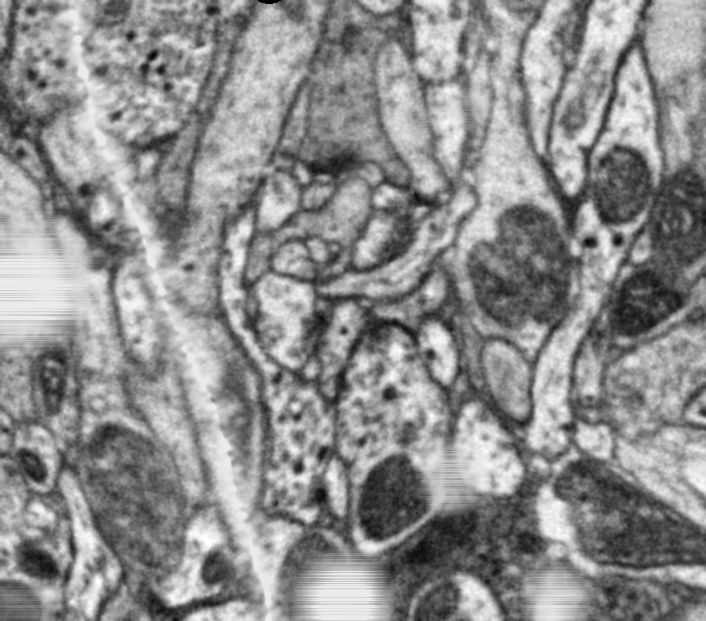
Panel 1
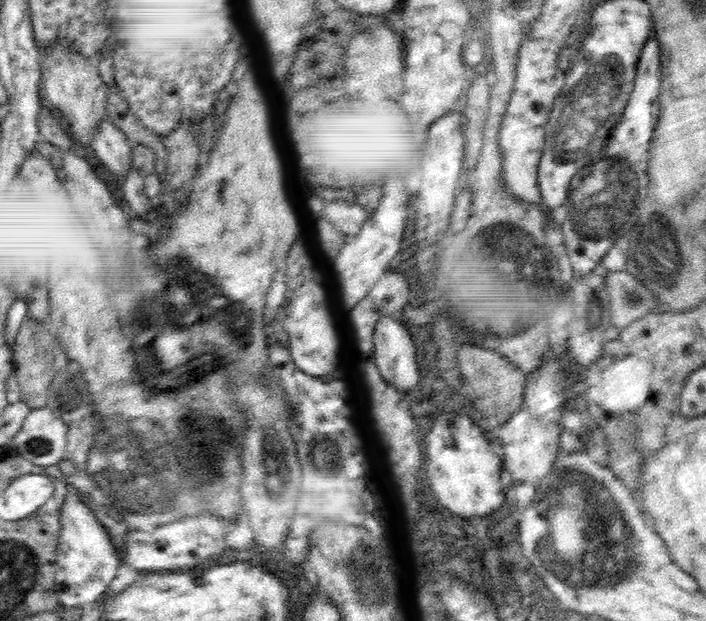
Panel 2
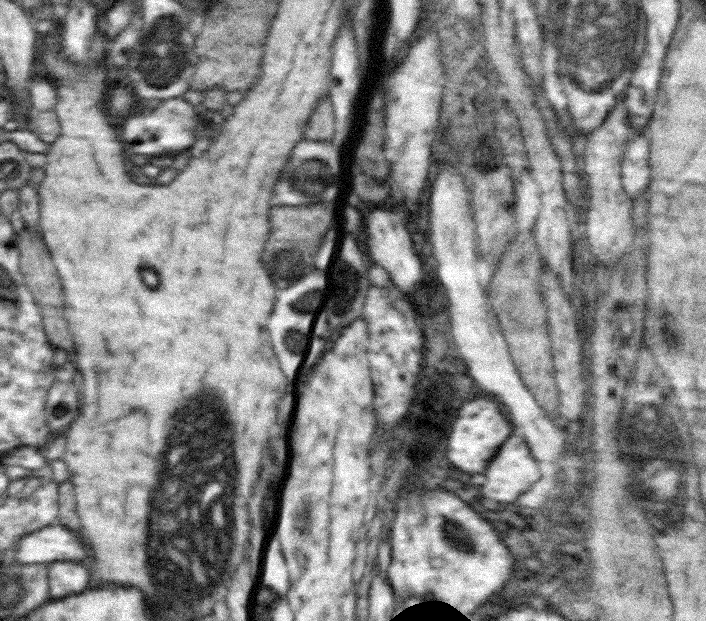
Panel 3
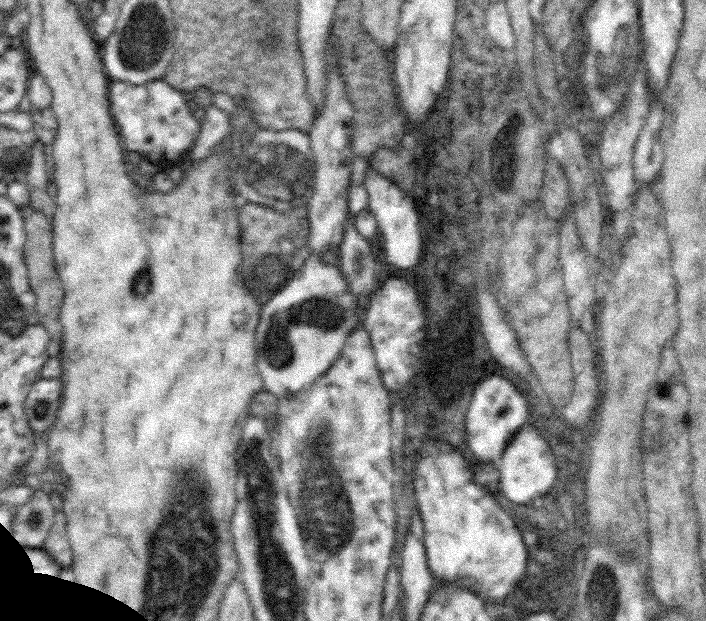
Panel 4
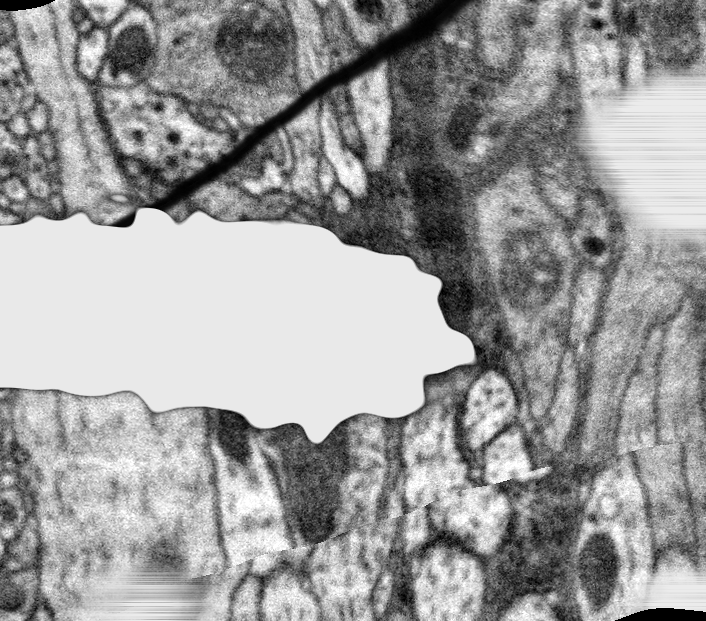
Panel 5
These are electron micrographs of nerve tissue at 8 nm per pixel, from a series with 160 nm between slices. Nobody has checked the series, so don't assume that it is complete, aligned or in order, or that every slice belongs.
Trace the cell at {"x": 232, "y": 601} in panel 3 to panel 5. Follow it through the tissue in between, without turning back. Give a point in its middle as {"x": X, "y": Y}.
{"x": 246, "y": 619}

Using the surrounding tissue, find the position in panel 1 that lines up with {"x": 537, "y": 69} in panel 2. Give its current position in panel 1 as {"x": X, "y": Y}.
{"x": 535, "y": 48}

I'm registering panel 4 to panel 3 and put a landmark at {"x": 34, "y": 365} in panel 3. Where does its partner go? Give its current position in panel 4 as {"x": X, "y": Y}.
{"x": 18, "y": 370}

